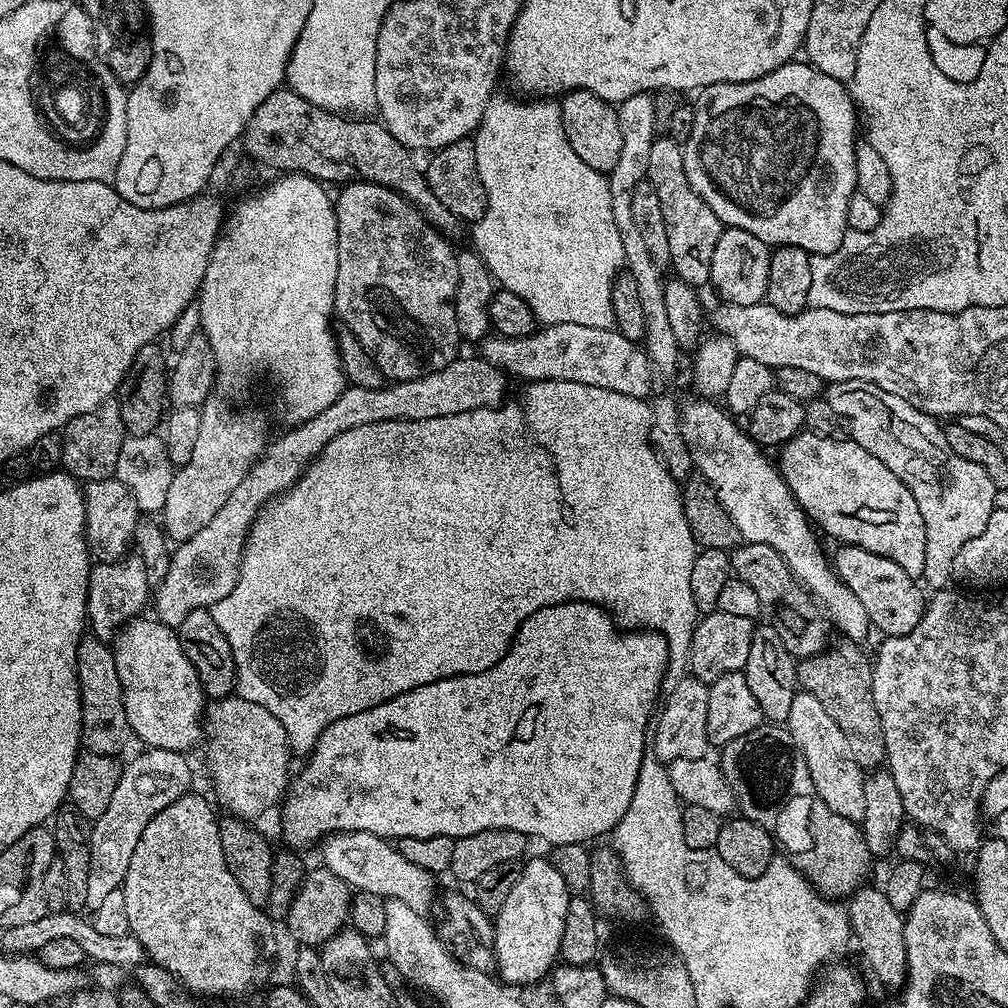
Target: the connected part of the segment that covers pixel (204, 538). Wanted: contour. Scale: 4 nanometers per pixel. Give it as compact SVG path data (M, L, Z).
M473 354L463 360L451 360L442 370L434 370L428 376L402 380L391 386L366 390L365 388L345 387L344 393L322 414L301 420L289 432L273 439L266 451L238 482L234 494L226 498L222 510L198 534L189 540L181 540L175 545L170 570L166 578L154 592L155 619L173 630L179 629L186 614L199 608L211 609L213 604L230 594L240 573L240 559L244 553L244 543L248 531L256 521L256 515L273 498L288 491L299 480L304 469L319 456L320 451L332 439L354 426L382 422L383 420L433 420L450 414L462 414L479 408L494 408L505 399L504 391L510 383L503 368L495 368L479 355Z

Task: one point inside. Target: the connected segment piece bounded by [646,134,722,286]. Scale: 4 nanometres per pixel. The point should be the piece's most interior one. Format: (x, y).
(692, 229)

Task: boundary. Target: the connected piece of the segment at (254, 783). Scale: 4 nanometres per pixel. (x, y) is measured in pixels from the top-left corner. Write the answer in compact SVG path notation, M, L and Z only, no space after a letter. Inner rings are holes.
M235 694L213 700L202 717L202 732L206 744L208 740L208 772L212 775L212 788L227 815L252 822L255 816L281 803L290 783L288 763L294 756L288 747L288 735L282 722L278 722L266 706L246 702L246 698Z

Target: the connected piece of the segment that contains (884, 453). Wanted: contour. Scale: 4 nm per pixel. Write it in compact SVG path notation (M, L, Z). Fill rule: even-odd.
M861 380L831 382L826 388L826 399L838 414L844 417L851 439L870 450L882 466L886 466L914 494L918 510L922 510L922 522L926 522L926 558L923 583L932 590L944 590L953 583L954 558L958 550L977 534L986 530L992 509L996 507L996 487L990 482L990 474L975 462L958 458L948 448L944 429L933 417L910 406L906 398L882 390Z

